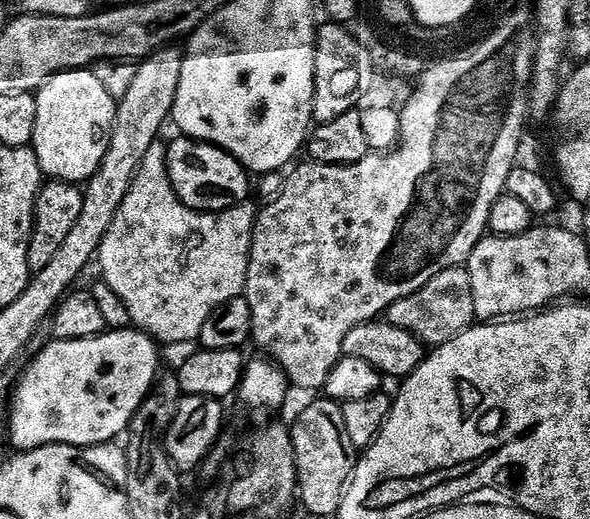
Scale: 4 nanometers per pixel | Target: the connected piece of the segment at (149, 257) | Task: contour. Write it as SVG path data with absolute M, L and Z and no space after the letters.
M162 142L148 146L148 154L144 154L142 165L138 167L132 186L128 190L128 198L120 202L120 210L116 210L116 218L112 218L112 226L108 226L108 234L104 234L104 242L98 247L96 264L102 267L102 276L106 279L107 286L122 299L122 304L126 307L131 322L134 323L131 325L135 329L145 332L147 336L152 336L155 341L161 343L163 340L166 344L186 344L189 340L192 342L198 340L200 330L204 330L204 322L208 322L208 314L212 314L216 306L245 293L248 262L250 261L250 236L254 233L256 208L253 208L250 202L240 203L235 208L229 208L223 212L197 212L184 206L184 202L180 202L170 181L170 171L166 165L166 149L167 145Z

